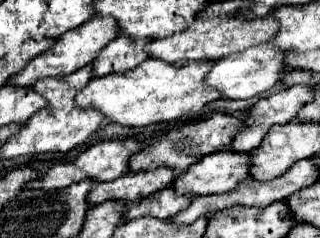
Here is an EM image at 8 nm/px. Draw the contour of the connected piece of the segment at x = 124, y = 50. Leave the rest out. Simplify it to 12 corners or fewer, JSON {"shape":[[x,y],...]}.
{"shape":[[111,40],[91,62],[99,78],[135,68],[147,42]]}

